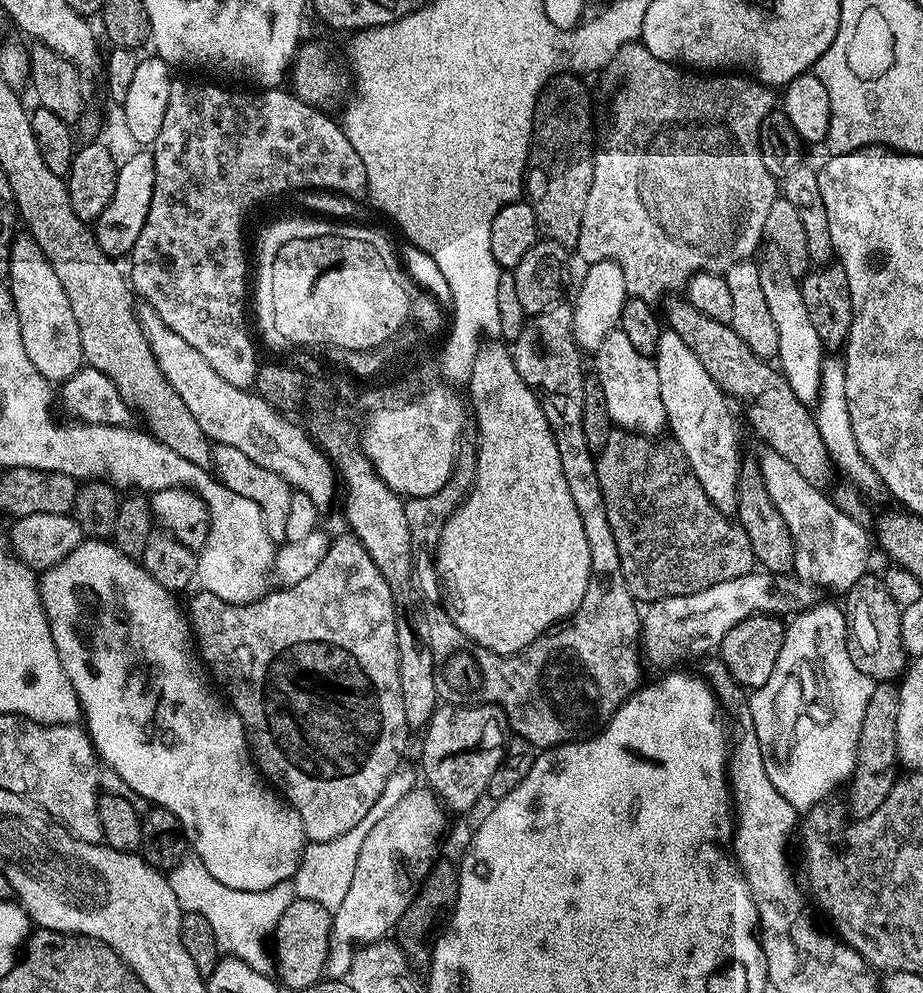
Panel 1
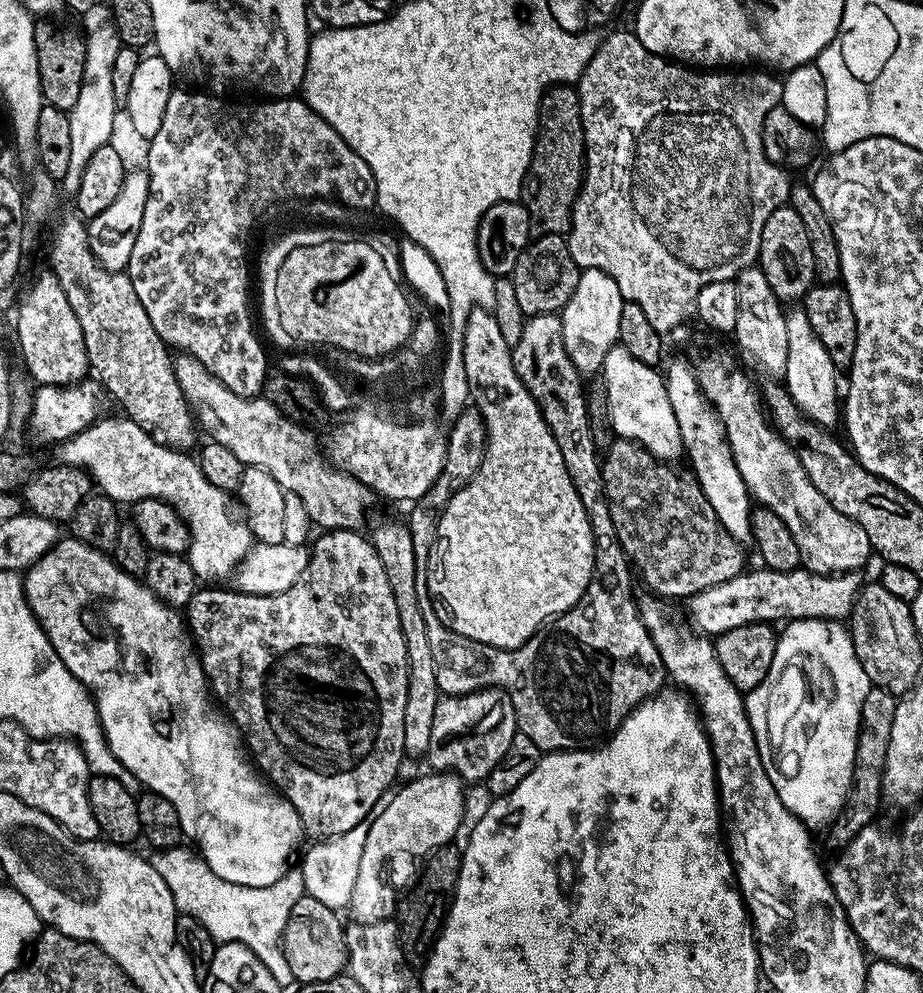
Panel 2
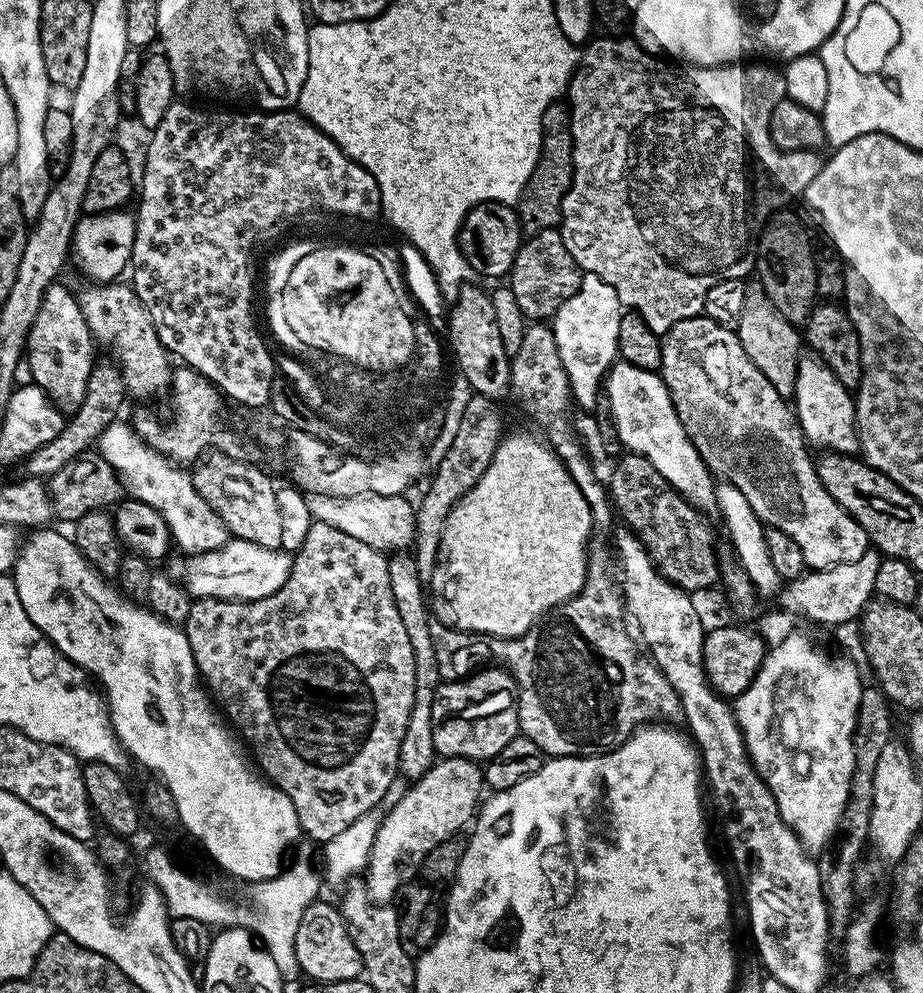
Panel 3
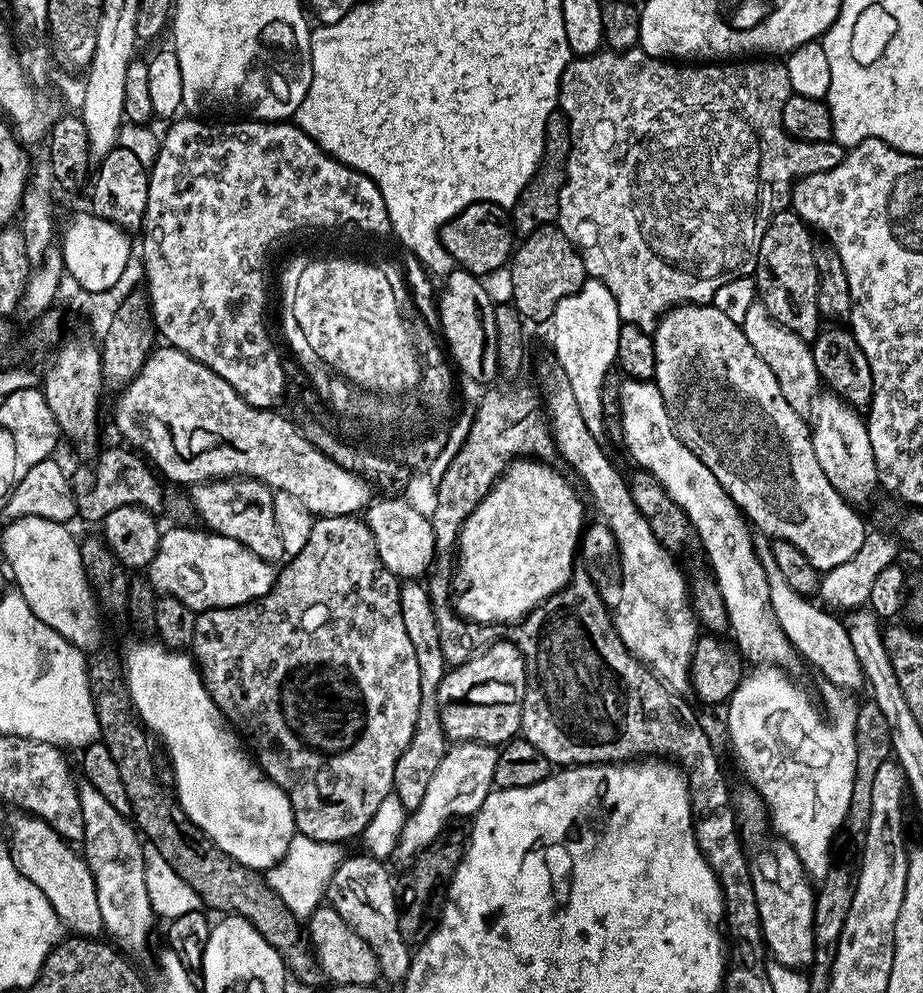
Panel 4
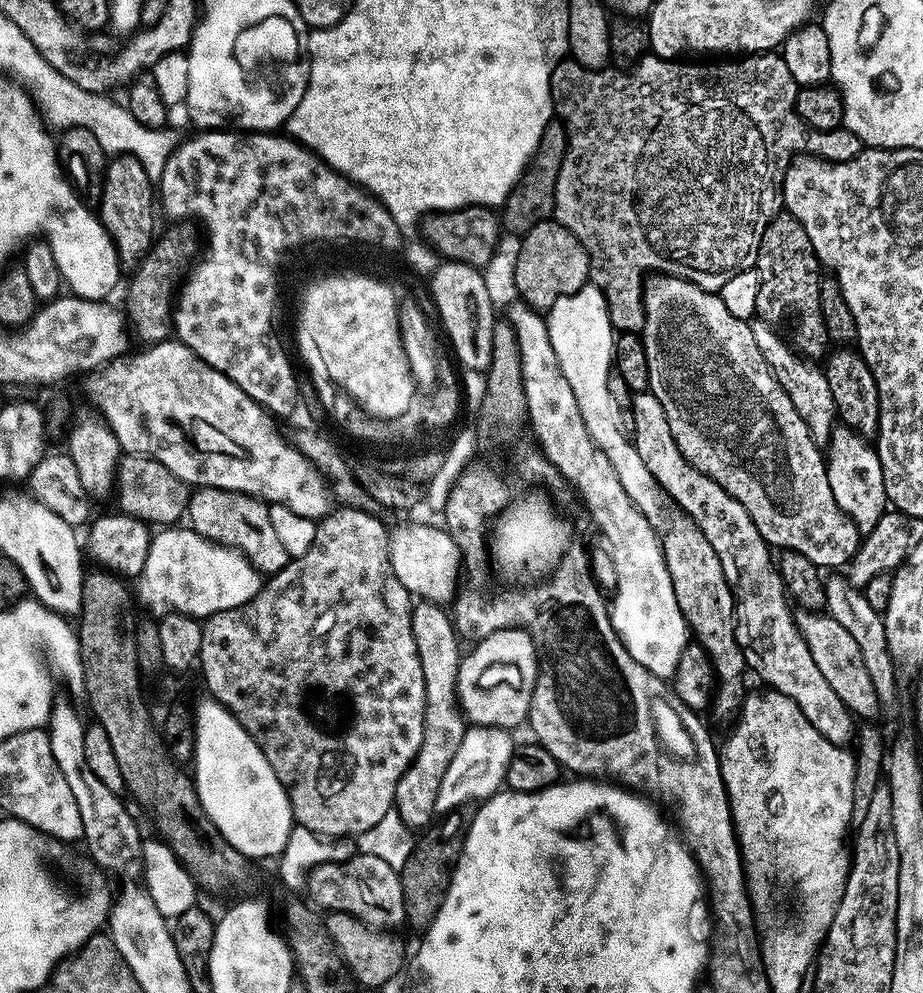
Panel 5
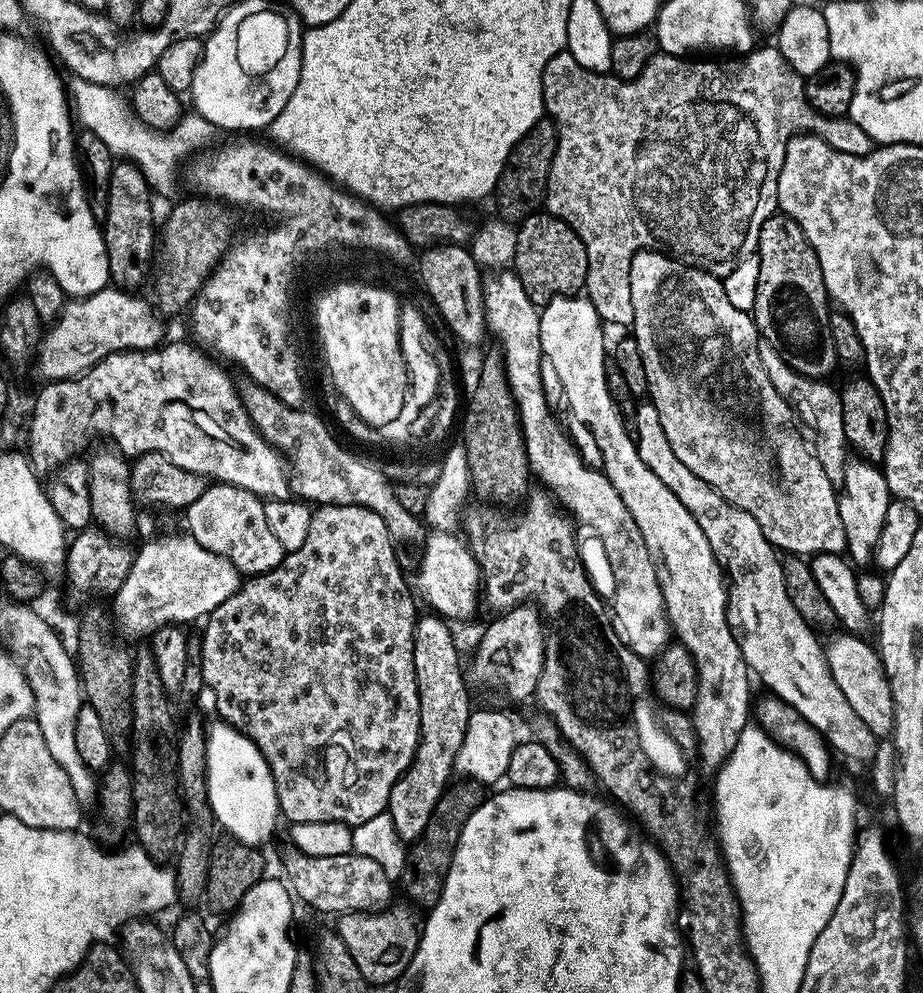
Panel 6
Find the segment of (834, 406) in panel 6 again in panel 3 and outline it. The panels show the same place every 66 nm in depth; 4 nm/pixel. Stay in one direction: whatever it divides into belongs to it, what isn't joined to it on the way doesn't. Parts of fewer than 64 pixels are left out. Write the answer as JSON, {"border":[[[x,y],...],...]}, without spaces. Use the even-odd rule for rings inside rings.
{"border":[[[752,282],[747,285],[745,301],[742,303],[742,314],[738,318],[734,331],[742,342],[742,350],[746,350],[746,354],[750,354],[750,362],[754,362],[758,366],[758,370],[762,370],[762,374],[766,374],[766,378],[770,378],[770,386],[774,386],[774,390],[778,390],[780,396],[791,397],[796,391],[796,371],[802,359],[802,351],[800,352],[802,336],[801,333],[800,336],[796,333],[799,332],[797,325],[782,318],[778,306],[774,306],[774,302],[770,302],[766,290],[759,282]]]}

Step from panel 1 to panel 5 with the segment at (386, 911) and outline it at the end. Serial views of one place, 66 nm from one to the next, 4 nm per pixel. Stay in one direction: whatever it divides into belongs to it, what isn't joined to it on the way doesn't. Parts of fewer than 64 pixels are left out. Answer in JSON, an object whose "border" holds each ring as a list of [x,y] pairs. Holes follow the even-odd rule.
{"border":[[[475,726],[465,727],[464,737],[462,742],[458,742],[458,750],[454,750],[454,756],[450,758],[450,764],[446,766],[446,772],[442,774],[442,780],[438,786],[436,794],[436,809],[437,813],[448,812],[444,814],[452,814],[455,808],[463,806],[467,800],[476,800],[475,802],[483,802],[489,796],[496,795],[501,791],[504,784],[504,775],[508,769],[508,762],[512,757],[512,749],[514,747],[513,733],[506,728],[491,728],[490,726]]]}

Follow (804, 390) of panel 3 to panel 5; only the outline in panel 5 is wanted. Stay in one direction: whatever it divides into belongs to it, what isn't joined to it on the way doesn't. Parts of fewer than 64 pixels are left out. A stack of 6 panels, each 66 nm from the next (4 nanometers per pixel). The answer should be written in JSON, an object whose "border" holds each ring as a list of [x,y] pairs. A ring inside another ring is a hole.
{"border":[[[836,426],[826,441],[826,463],[834,502],[838,502],[840,509],[852,519],[862,534],[874,530],[874,526],[878,526],[878,518],[882,518],[889,507],[886,482],[882,478],[882,462],[875,447],[854,429]]]}

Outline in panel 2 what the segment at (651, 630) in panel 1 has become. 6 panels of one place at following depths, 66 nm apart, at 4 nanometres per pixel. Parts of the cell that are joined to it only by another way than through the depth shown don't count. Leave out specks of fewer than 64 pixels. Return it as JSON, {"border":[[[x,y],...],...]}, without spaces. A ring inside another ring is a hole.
{"border":[[[763,566],[757,569],[757,572],[745,570],[730,578],[730,582],[719,583],[689,599],[690,616],[699,633],[717,636],[738,626],[776,620],[818,618],[843,621],[851,617],[856,596],[862,587],[859,571],[825,574],[810,572],[803,567],[795,568],[793,572],[775,572]]]}

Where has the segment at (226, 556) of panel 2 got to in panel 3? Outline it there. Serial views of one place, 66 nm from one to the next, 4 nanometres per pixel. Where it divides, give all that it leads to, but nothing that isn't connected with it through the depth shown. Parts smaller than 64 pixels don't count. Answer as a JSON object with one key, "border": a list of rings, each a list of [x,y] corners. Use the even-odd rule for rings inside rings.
{"border":[[[117,422],[106,426],[106,430],[100,435],[98,441],[98,454],[102,458],[106,458],[106,462],[110,462],[110,466],[120,477],[123,491],[131,499],[146,502],[146,506],[154,506],[154,510],[158,510],[162,514],[166,526],[172,532],[172,538],[177,549],[180,547],[184,550],[183,553],[195,554],[214,551],[228,543],[230,539],[228,527],[222,522],[220,515],[212,509],[210,502],[206,502],[206,498],[202,498],[202,494],[198,494],[191,475],[187,471],[184,473],[183,470],[185,469],[179,463],[173,463],[158,450],[151,448],[135,432],[131,423]]]}

